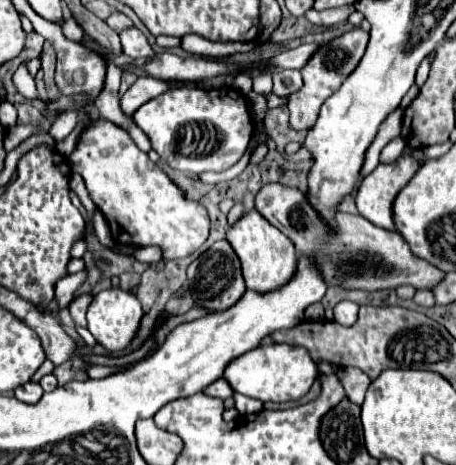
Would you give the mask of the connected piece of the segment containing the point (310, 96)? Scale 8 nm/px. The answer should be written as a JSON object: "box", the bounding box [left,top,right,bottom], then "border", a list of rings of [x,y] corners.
{"box":[289,28,369,130],"border":[[[355,28],[355,30],[349,30],[337,38],[333,38],[329,44],[323,44],[321,48],[317,48],[317,54],[313,54],[313,58],[309,58],[307,66],[301,68],[301,74],[303,74],[303,88],[293,92],[289,96],[289,112],[291,112],[291,126],[295,130],[309,130],[317,116],[319,116],[319,108],[321,104],[333,94],[339,90],[339,86],[345,82],[345,78],[357,68],[357,64],[361,62],[363,54],[365,54],[365,48],[367,48],[367,42],[369,42],[369,34]]]}

